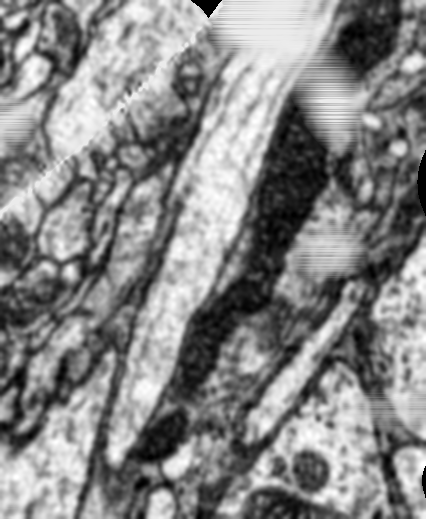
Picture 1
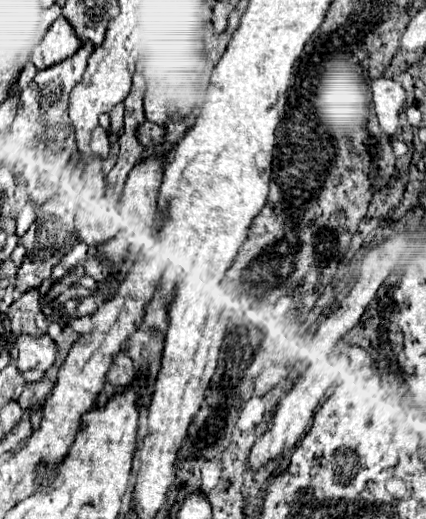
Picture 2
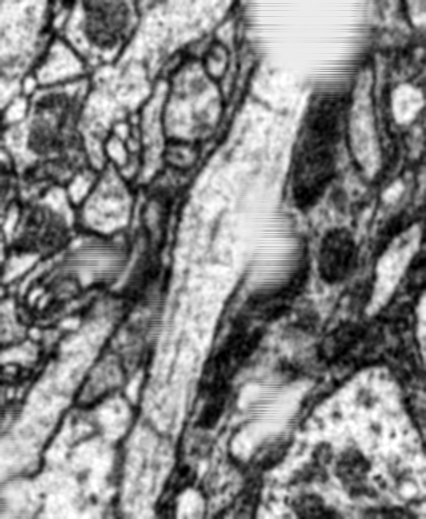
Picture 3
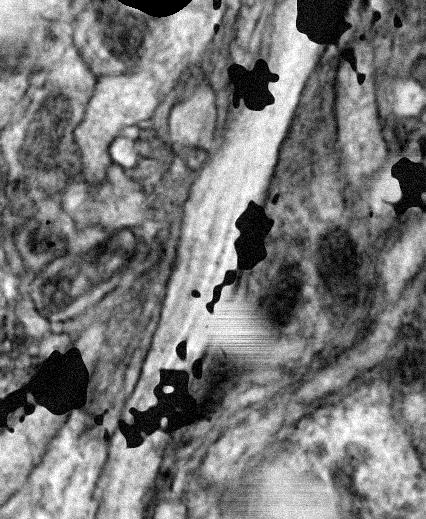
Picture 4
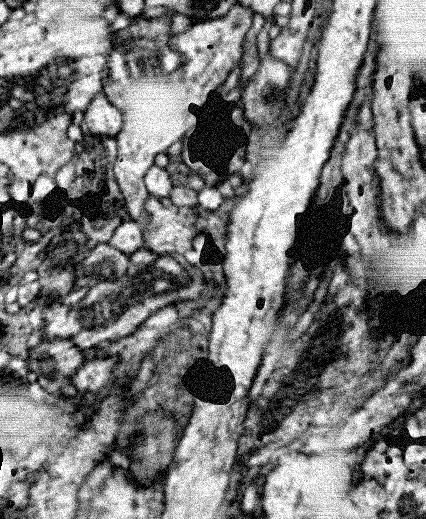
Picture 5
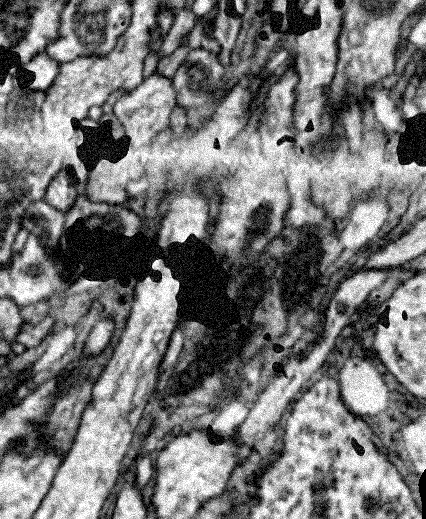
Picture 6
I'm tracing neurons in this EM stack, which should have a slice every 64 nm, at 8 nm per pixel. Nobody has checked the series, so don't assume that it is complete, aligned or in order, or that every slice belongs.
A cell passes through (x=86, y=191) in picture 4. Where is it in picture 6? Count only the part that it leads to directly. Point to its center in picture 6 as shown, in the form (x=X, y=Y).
(x=62, y=196)

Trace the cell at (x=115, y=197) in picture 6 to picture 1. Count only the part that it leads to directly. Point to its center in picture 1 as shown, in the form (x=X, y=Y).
(x=66, y=230)

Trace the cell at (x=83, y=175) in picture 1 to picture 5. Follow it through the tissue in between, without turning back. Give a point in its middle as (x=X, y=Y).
(x=158, y=182)

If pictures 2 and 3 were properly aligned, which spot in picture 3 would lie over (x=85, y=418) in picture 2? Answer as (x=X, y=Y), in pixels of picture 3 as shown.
(x=69, y=407)

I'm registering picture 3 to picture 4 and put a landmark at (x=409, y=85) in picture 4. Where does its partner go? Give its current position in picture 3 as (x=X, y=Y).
(x=412, y=90)

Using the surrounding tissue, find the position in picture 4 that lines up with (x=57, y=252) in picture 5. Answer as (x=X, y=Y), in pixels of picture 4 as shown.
(x=8, y=217)

